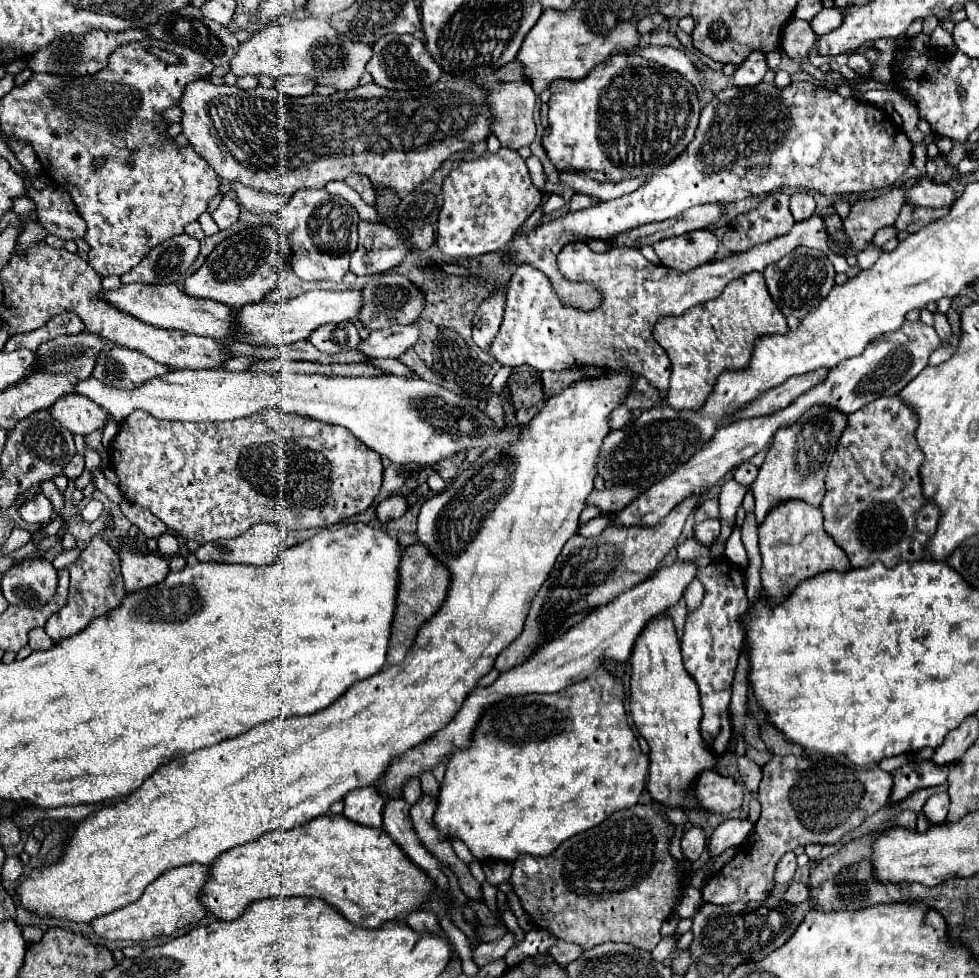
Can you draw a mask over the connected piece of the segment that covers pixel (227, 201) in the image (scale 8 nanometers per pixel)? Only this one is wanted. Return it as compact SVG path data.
M223 198L223 202L219 204L219 208L211 216L213 216L215 224L219 226L219 230L227 230L239 218L239 204L235 200L231 200L231 198Z

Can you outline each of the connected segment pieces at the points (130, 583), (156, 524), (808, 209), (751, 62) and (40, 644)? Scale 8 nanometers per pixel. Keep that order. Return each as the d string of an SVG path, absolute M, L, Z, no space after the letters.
M123 546L119 558L127 592L139 592L155 586L169 574L167 560L159 554L135 554Z
M127 500L121 502L121 512L127 516L131 524L135 524L147 538L159 538L167 528L157 516L153 516L147 508L141 508L137 504L131 504Z
M793 192L791 194L791 214L797 222L815 214L815 198L809 192Z
M751 52L743 64L737 66L735 74L733 74L733 84L735 86L755 86L763 80L767 72L767 62L765 62L765 54L761 52Z
M33 628L31 632L29 632L29 648L35 652L35 650L49 650L49 648L53 648L53 640L45 634L45 630L43 628Z

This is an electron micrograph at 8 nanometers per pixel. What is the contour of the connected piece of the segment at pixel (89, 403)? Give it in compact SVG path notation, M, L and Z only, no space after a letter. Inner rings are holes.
M81 394L63 396L55 406L51 406L51 414L73 434L81 436L101 430L109 420L109 414L105 414L99 404L93 404L93 400Z

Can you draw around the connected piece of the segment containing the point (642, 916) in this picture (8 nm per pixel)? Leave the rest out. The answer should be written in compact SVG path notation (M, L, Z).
M635 804L611 814L599 826L571 836L553 854L539 858L541 870L533 876L523 874L521 860L517 860L511 884L533 924L549 930L559 940L579 944L583 950L603 942L627 942L651 952L661 940L659 928L663 920L673 912L681 898L675 858L669 854L673 834L673 824L663 814L655 814L651 804Z

